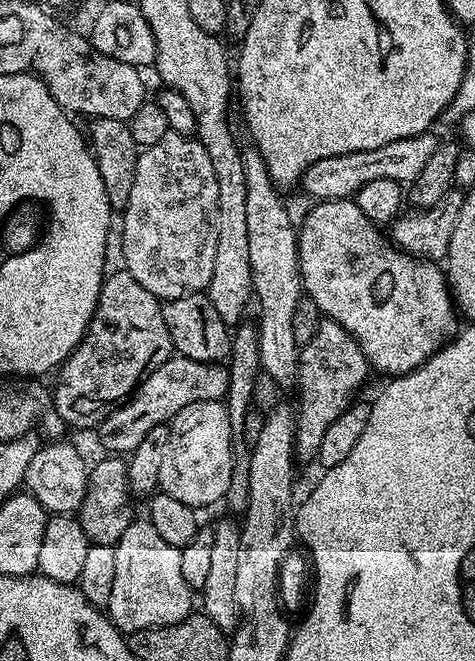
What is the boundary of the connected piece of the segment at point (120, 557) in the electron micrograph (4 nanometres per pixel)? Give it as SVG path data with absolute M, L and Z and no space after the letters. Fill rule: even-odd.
M146 518L133 519L115 544L115 575L106 615L121 632L131 634L147 628L165 628L193 615L194 590L182 578L182 554L154 530Z

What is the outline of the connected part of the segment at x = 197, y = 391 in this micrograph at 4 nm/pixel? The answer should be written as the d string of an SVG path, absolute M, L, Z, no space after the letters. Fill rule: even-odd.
M174 354L162 366L151 369L148 375L141 380L136 387L136 391L123 401L119 406L113 407L108 417L105 415L99 421L100 424L100 444L108 454L130 454L138 446L138 442L142 442L142 438L146 438L146 434L150 430L154 430L154 426L159 424L168 424L173 416L178 414L184 406L190 403L202 402L203 400L223 401L227 394L228 386L228 370L227 367L221 366L216 362L206 360L195 360L194 358L186 358L185 356Z

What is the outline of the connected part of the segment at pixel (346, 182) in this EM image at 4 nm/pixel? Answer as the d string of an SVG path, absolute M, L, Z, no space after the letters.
M427 131L410 138L398 138L398 142L386 142L386 146L378 146L378 150L358 150L350 154L338 154L334 158L322 158L306 169L302 188L313 196L313 201L319 202L355 197L356 192L362 190L366 182L374 182L374 178L410 182L418 178L418 173L426 167L426 161L434 154L438 140L432 135L431 131Z

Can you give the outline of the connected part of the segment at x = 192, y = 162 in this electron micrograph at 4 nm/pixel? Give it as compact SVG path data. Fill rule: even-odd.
M168 132L154 146L143 149L136 157L136 169L134 170L134 186L130 186L130 202L126 202L122 213L124 225L120 228L120 252L124 255L123 267L150 294L154 294L156 299L161 302L167 302L174 298L189 296L191 292L204 292L207 289L210 278L214 272L214 254L218 254L218 178L214 178L214 166L210 163L210 154L201 146L199 140L192 136L183 136L177 132Z

